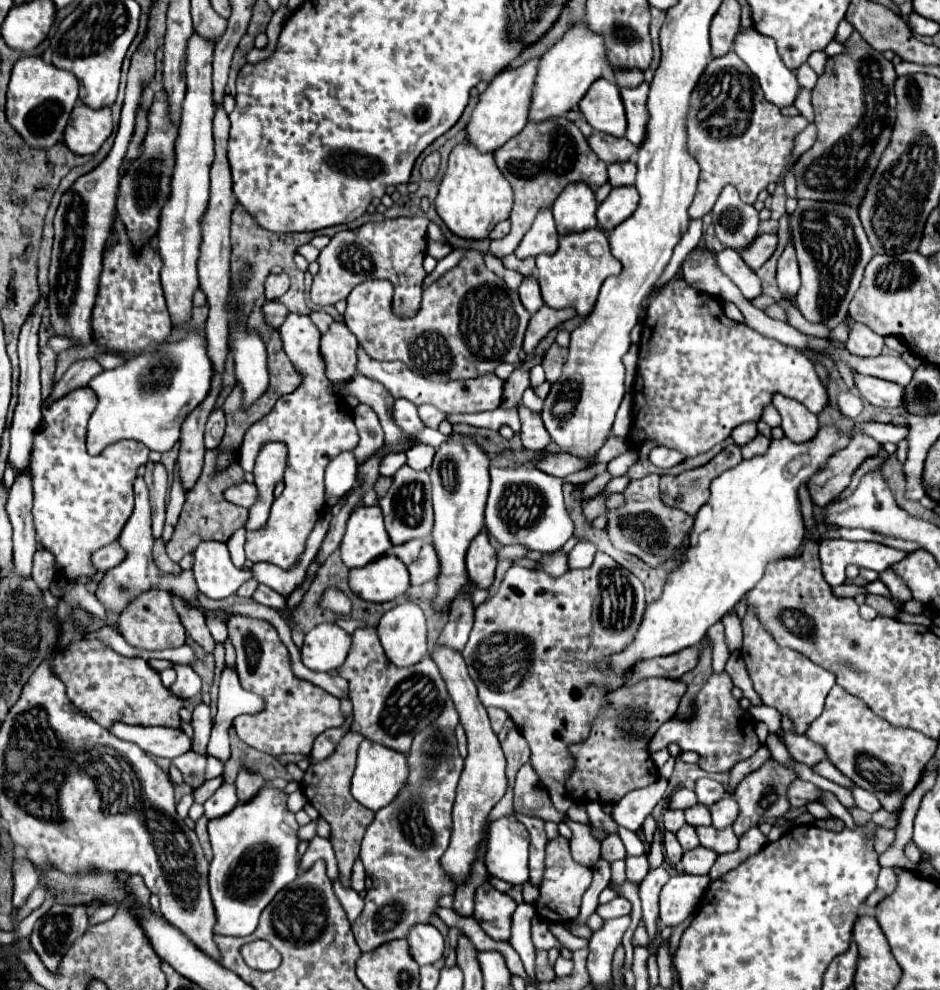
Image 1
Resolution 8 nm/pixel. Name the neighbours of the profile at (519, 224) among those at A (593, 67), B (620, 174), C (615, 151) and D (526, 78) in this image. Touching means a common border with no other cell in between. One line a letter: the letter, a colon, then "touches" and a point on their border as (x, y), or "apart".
A: touches (547, 117)
B: touches (607, 172)
C: touches (594, 152)
D: touches (511, 137)

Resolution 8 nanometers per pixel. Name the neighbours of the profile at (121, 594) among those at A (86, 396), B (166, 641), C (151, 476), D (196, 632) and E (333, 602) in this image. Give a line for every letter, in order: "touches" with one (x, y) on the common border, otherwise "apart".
A: touches (132, 508)
B: touches (143, 593)
C: touches (150, 506)
D: touches (190, 603)
E: apart

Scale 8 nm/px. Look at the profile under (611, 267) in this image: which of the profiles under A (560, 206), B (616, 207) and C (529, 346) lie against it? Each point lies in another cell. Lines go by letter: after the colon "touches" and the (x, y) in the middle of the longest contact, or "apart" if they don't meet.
A: touches (578, 232)
B: touches (602, 229)
C: touches (561, 309)

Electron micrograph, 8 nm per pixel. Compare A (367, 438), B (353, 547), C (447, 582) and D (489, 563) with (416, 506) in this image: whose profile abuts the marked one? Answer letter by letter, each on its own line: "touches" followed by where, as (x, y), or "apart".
A: apart
B: touches (384, 524)
C: touches (431, 504)
D: apart

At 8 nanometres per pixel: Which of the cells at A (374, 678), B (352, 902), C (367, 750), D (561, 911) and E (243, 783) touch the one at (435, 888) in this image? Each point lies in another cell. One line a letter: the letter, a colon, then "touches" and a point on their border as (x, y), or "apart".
A: touches (426, 726)
B: touches (360, 912)
C: touches (405, 783)
D: apart
E: apart

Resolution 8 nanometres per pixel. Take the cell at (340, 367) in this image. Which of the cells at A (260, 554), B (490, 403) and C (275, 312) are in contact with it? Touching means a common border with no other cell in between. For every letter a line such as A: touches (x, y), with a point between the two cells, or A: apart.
A: touches (322, 360)
B: touches (355, 358)
C: apart

